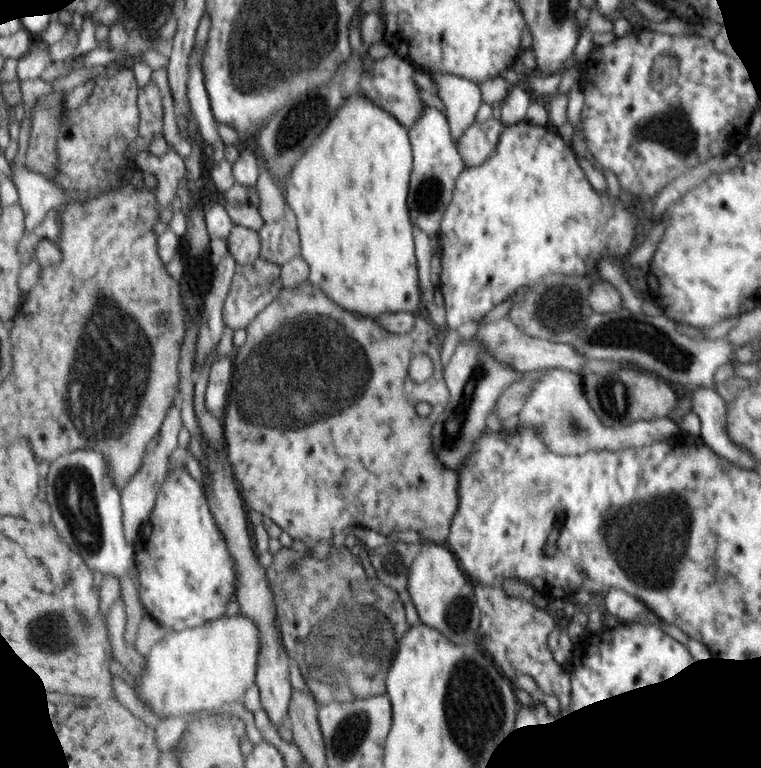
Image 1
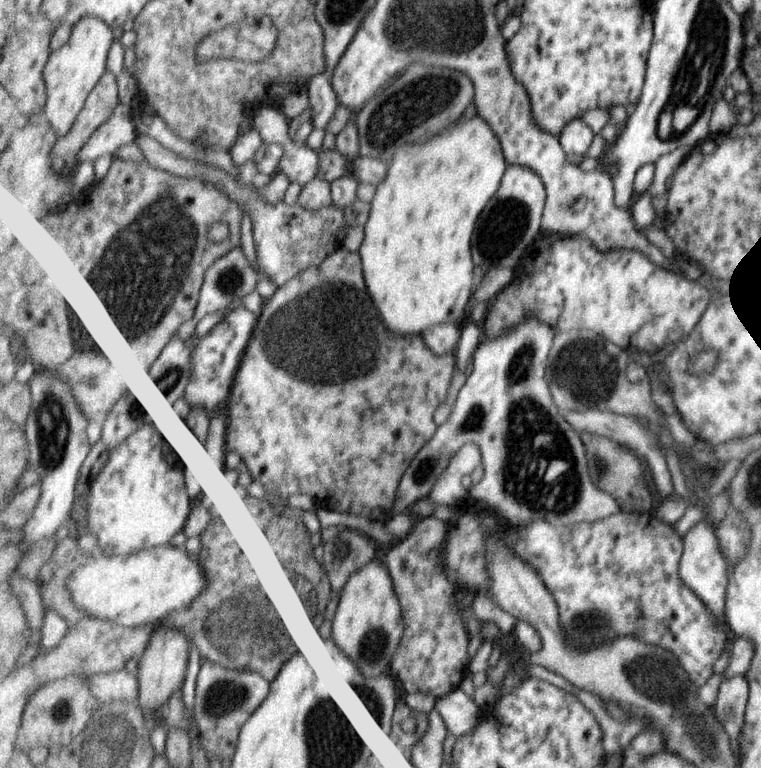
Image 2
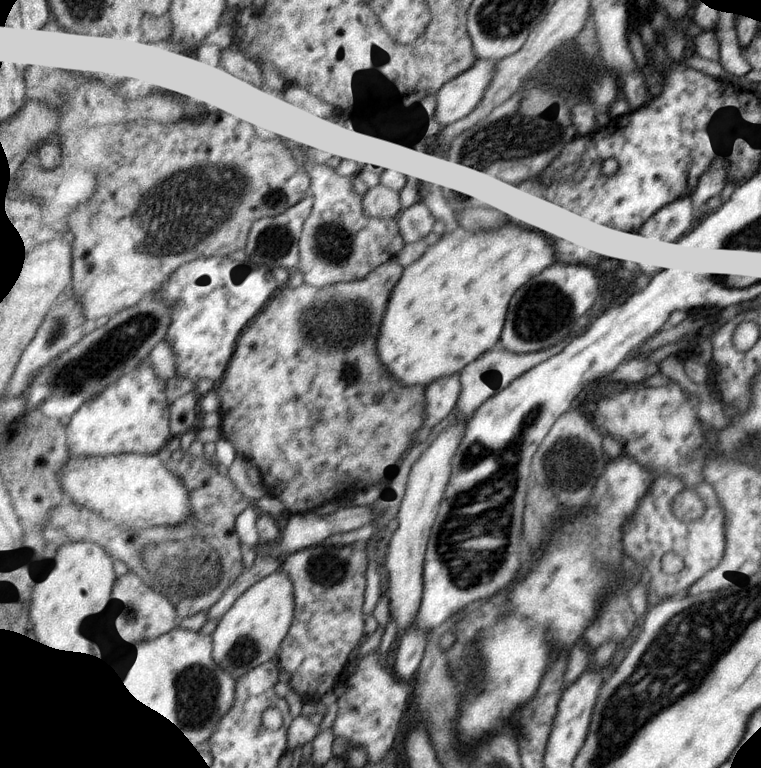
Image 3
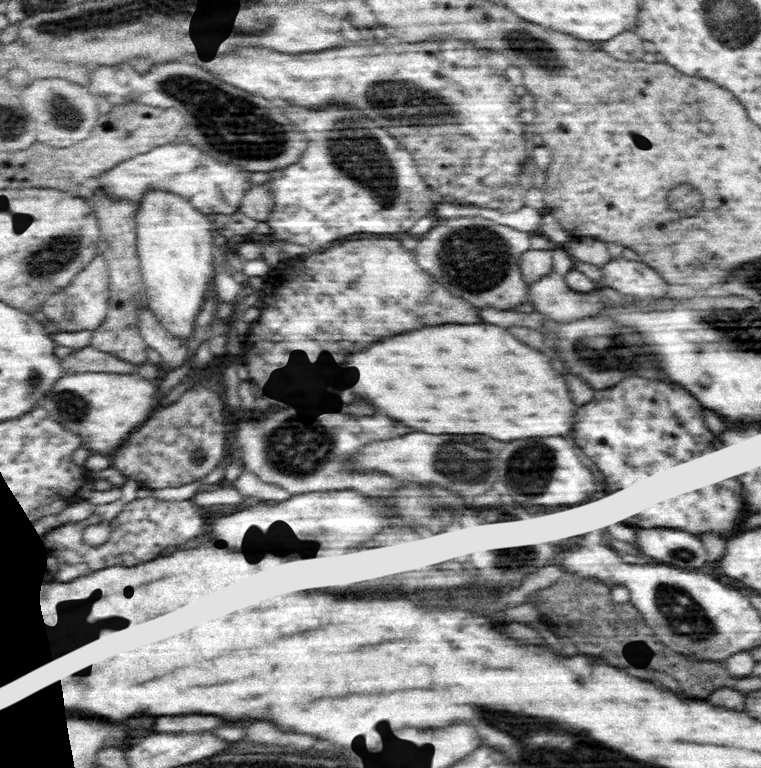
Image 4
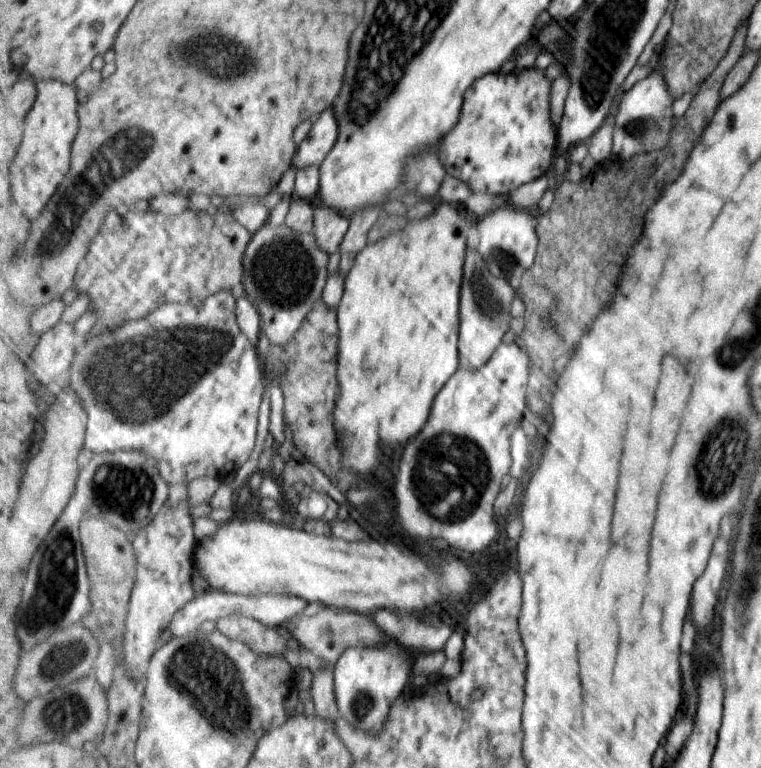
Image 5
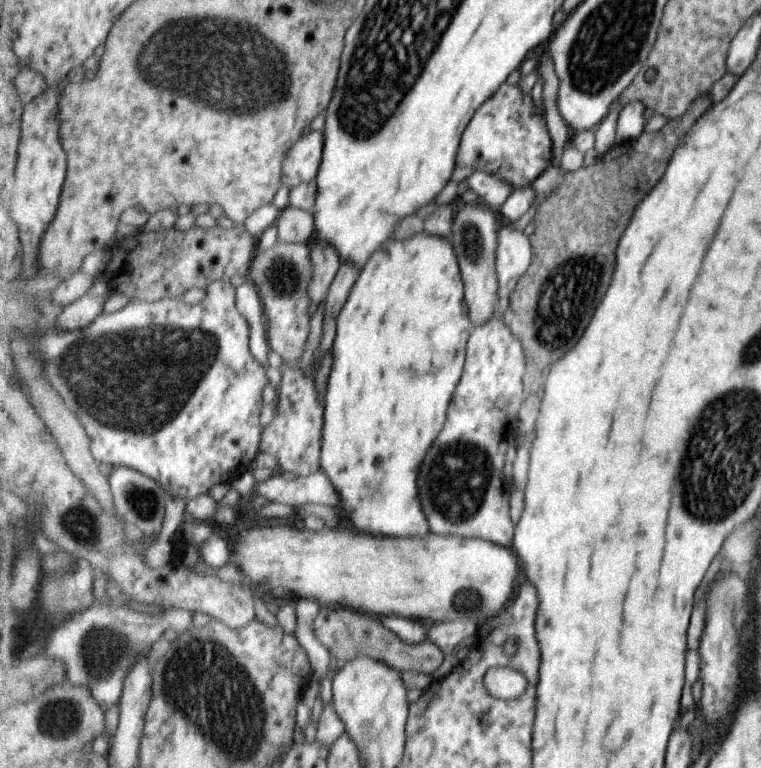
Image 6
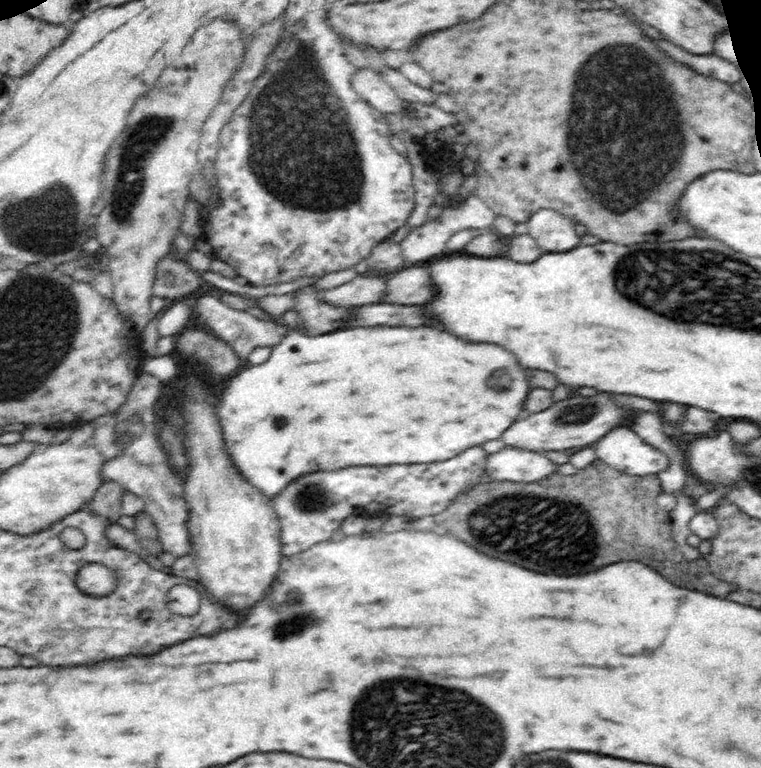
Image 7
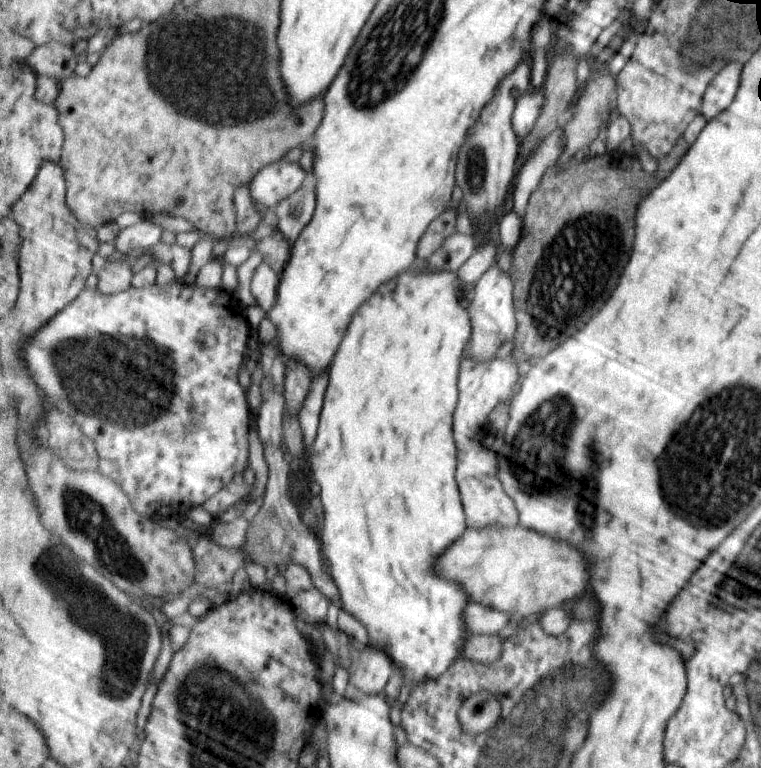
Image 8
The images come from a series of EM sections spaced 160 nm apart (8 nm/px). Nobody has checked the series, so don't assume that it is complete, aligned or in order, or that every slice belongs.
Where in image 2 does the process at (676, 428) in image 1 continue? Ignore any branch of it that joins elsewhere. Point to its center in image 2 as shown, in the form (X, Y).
(536, 465)

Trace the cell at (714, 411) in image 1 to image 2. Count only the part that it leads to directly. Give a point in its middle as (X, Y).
(705, 570)

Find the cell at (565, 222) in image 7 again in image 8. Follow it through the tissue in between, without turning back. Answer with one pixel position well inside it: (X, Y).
(274, 184)

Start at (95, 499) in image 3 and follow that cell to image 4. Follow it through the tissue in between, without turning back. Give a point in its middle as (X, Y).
(173, 243)

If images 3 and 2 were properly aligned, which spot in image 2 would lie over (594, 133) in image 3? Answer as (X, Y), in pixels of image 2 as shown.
(488, 71)

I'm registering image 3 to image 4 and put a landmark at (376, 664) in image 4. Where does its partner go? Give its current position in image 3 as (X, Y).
(599, 546)

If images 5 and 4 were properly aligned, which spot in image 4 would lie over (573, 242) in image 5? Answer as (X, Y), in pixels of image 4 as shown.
(557, 560)

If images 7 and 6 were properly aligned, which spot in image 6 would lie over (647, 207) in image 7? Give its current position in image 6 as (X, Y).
(300, 74)

